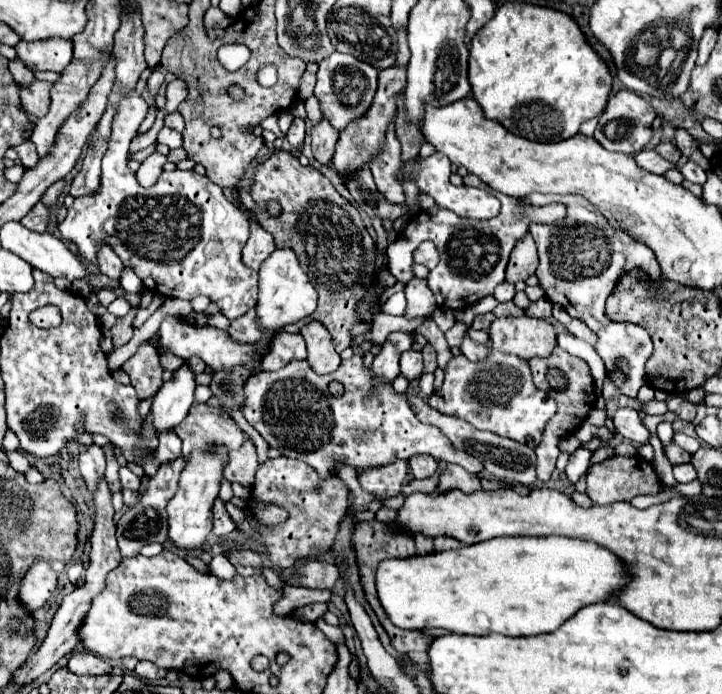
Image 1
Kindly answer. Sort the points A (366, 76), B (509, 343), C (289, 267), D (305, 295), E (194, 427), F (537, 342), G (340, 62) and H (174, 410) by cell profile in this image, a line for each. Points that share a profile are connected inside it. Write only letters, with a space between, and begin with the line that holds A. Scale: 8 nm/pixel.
A G
B F
C D
E
H

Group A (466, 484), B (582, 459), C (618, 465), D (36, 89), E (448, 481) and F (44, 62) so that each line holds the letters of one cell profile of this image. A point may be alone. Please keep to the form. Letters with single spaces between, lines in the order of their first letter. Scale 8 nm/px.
A E
B
C
D
F

